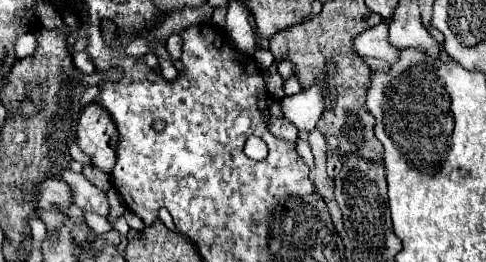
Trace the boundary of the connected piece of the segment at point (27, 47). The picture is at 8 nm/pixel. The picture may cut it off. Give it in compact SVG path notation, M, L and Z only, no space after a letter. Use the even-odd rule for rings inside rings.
M32 32L20 34L20 38L16 42L16 56L24 58L24 56L30 56L34 50L36 50L36 38L34 38L34 34Z

